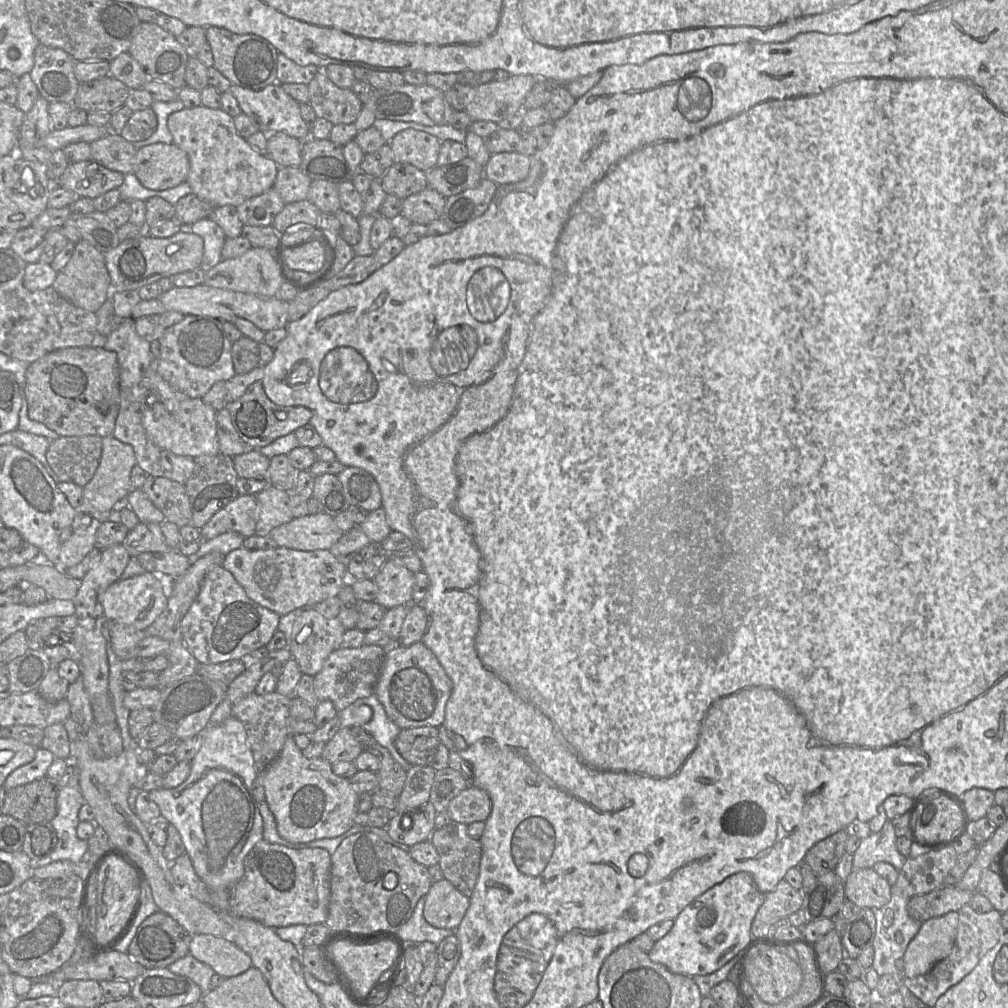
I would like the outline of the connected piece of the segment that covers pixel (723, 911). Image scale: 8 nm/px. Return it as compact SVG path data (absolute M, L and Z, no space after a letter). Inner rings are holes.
M738 872L730 875L678 914L671 930L655 941L648 953L650 959L663 964L673 973L690 977L717 971L738 953L738 958L741 958L753 940L751 925L764 898L765 894L758 890L750 874Z

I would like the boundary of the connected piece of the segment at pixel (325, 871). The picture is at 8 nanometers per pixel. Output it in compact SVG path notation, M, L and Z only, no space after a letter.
M262 839L246 856L244 875L232 888L230 911L270 928L325 923L330 901L331 854L322 848L290 848Z

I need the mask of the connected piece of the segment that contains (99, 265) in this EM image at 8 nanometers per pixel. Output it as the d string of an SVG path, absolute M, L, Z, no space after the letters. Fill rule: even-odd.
M81 239L75 244L73 255L67 265L57 273L52 287L61 297L76 307L96 313L111 297L111 279L104 254L88 241Z

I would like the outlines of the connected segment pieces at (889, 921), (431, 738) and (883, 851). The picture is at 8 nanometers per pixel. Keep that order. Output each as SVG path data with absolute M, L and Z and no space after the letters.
M892 887L892 895L890 901L881 908L872 908L876 919L876 933L873 940L874 960L872 968L881 975L891 975L898 984L904 984L906 978L905 973L901 973L895 966L897 959L903 959L907 946L910 941L919 932L922 922L911 918L907 912L907 903L909 897L903 894L894 893Z
M423 726L401 729L395 747L412 766L431 766L440 743L438 728Z
M887 819L879 832L871 833L861 839L853 855L853 869L872 868L875 863L883 861L900 870L906 857L898 851L896 839L893 822Z

